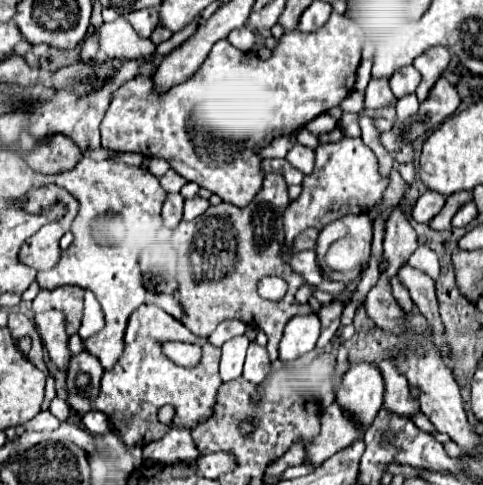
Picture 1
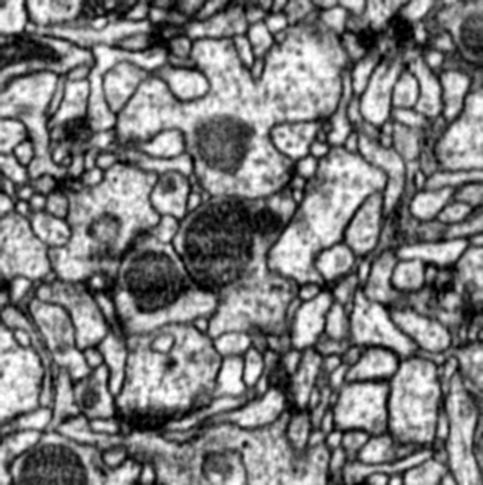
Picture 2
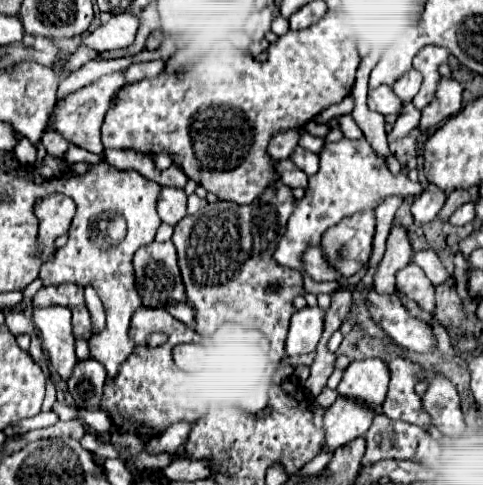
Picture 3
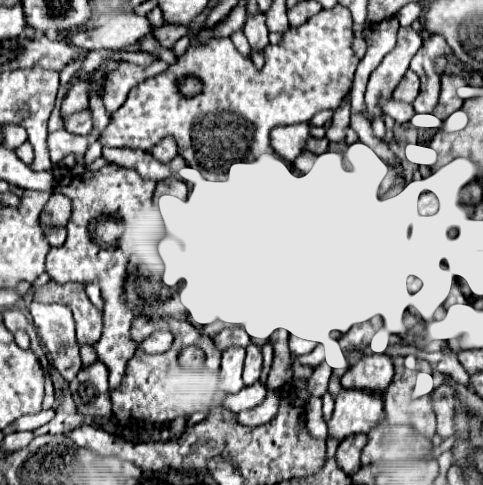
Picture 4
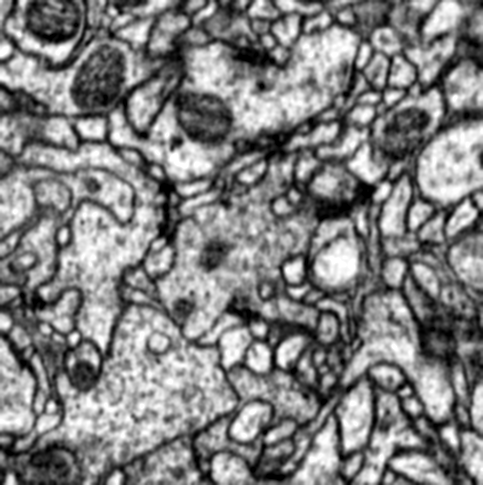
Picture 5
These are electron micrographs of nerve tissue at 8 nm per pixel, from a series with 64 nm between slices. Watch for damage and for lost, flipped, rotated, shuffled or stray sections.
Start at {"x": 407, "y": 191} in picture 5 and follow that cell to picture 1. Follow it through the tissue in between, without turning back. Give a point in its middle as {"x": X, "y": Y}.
{"x": 400, "y": 239}

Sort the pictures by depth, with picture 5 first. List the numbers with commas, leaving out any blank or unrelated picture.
5, 1, 3, 4, 2

